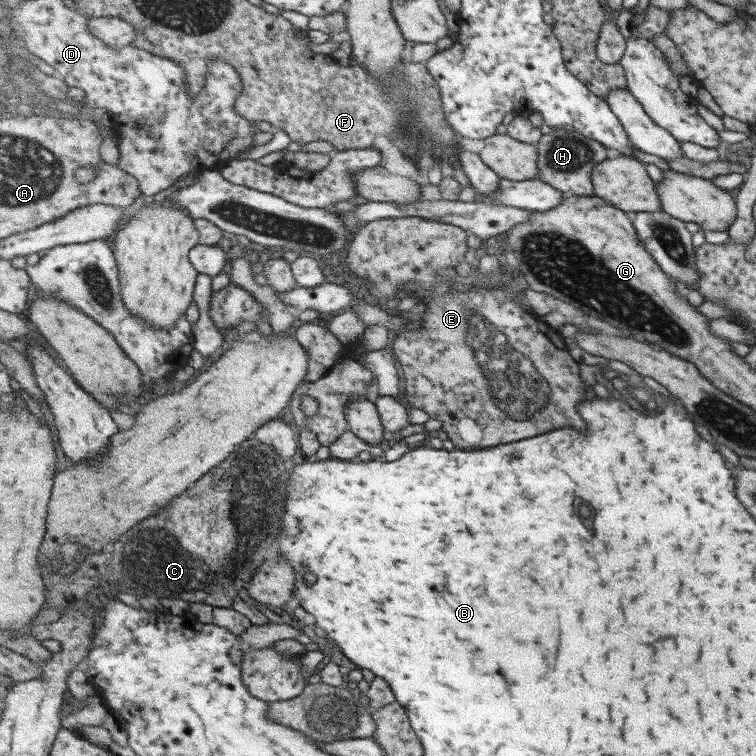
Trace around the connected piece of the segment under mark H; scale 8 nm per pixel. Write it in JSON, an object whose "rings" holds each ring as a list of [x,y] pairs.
{"rings":[[[558,128],[544,134],[536,145],[539,155],[537,178],[568,195],[595,195],[592,172],[594,166],[609,158],[609,149],[598,140],[585,136],[573,128]]]}

